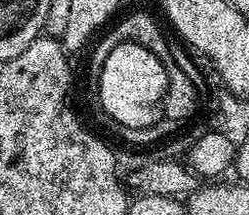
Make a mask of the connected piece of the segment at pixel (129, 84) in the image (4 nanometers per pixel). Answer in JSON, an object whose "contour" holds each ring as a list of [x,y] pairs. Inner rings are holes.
{"contour":[[[136,43],[119,44],[111,50],[107,62],[103,63],[100,76],[96,77],[97,96],[101,99],[101,108],[112,119],[112,123],[127,127],[147,127],[162,118],[162,104],[168,88],[168,76],[163,63],[151,51]]]}

